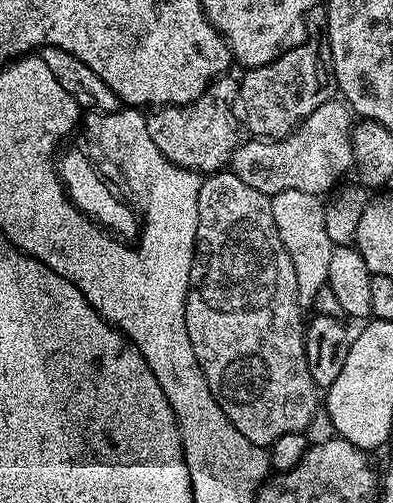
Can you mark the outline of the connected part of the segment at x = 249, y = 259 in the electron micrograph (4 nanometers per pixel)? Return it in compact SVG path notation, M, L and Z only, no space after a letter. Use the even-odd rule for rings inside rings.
M224 169L208 174L201 185L201 193L197 197L197 237L195 238L195 256L191 266L191 284L185 301L185 329L189 329L189 345L193 345L193 353L197 357L197 365L201 373L205 373L205 381L209 381L209 389L217 401L217 405L229 417L229 421L253 445L270 448L277 437L285 437L285 433L306 432L307 426L315 419L315 406L320 406L321 399L317 394L317 388L313 377L309 373L309 365L305 357L305 330L304 308L299 306L299 294L297 293L297 273L293 269L293 261L289 261L289 253L285 245L281 245L281 237L277 233L277 225L273 221L273 209L268 196L262 195L253 185L245 185L241 177L237 177L234 171Z

